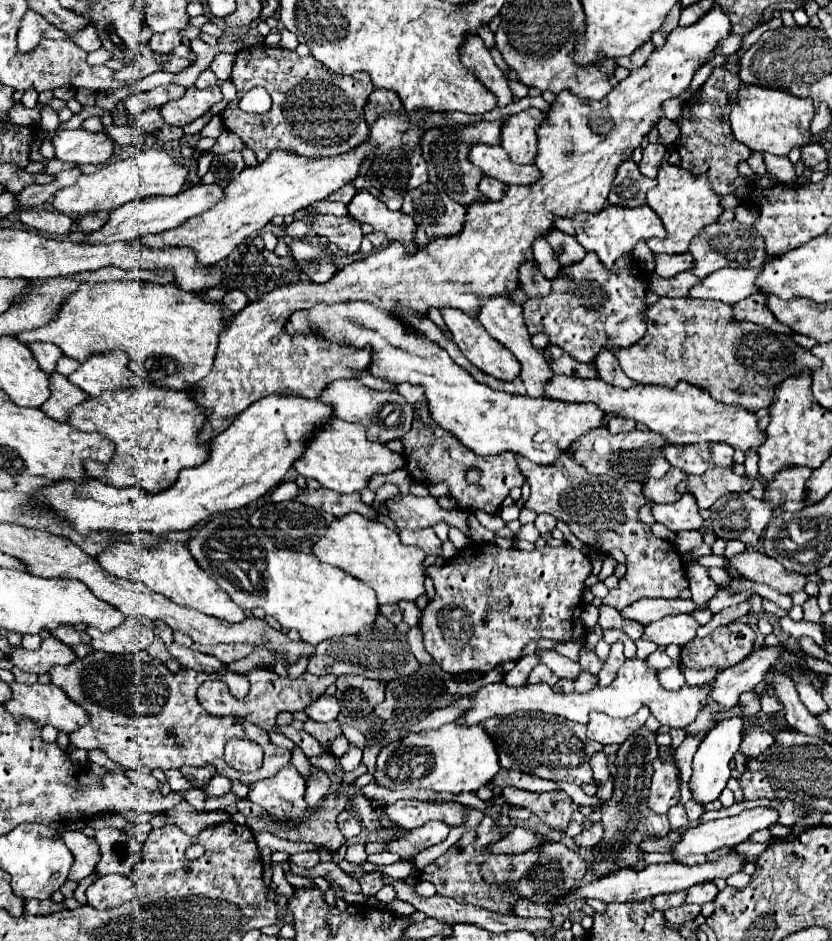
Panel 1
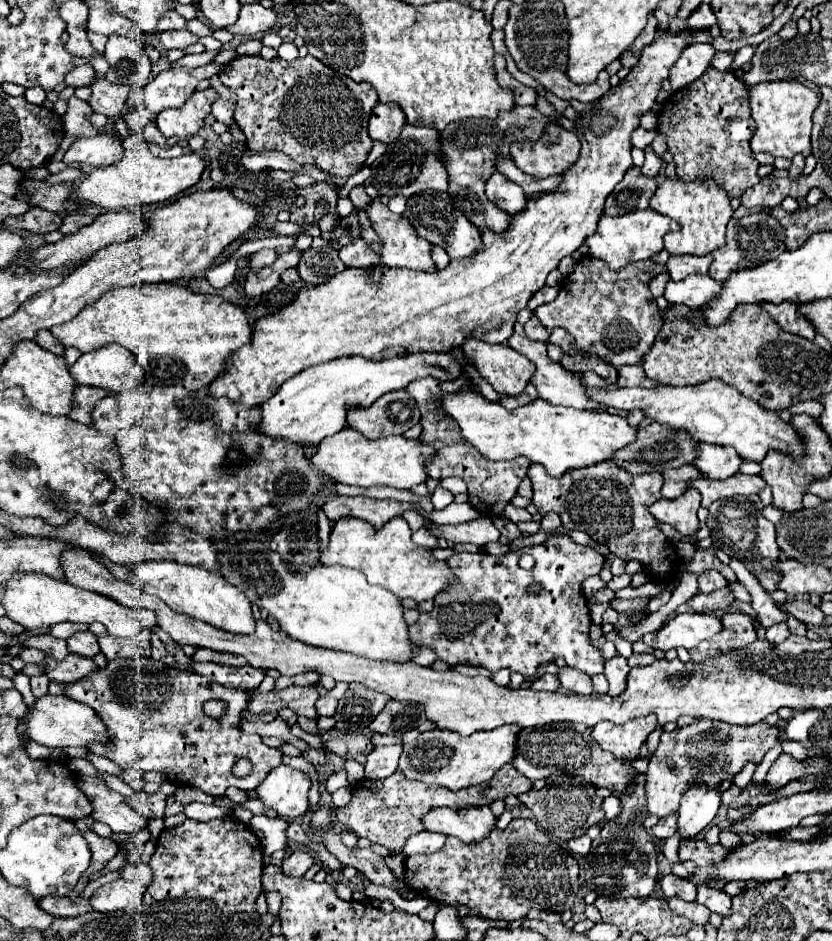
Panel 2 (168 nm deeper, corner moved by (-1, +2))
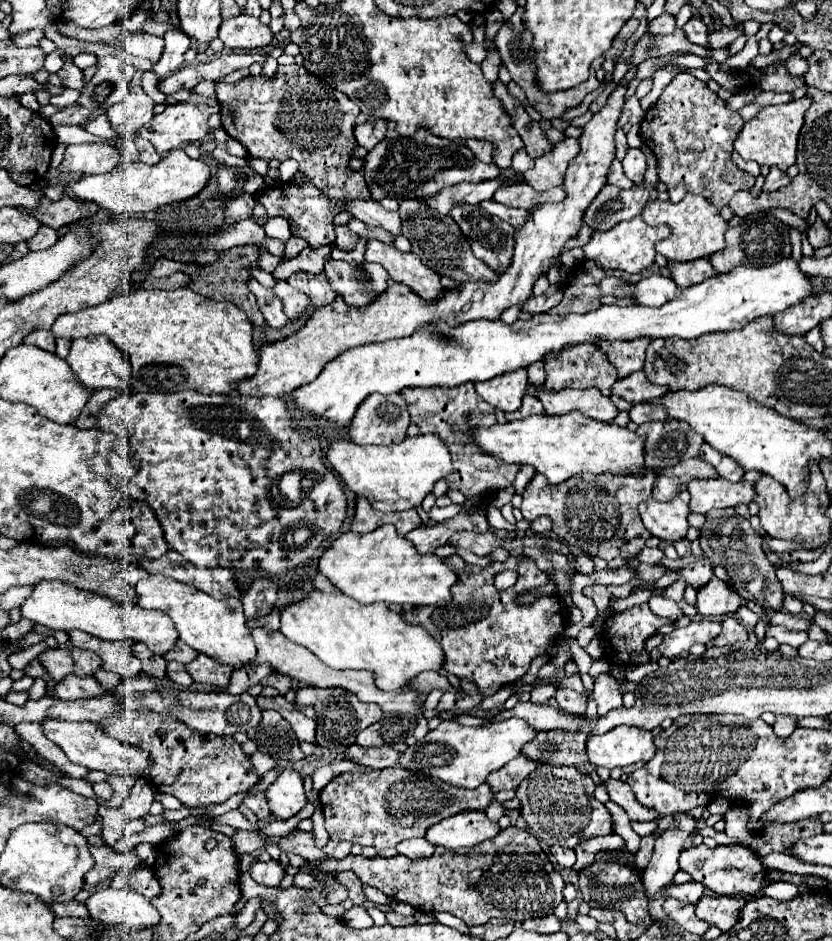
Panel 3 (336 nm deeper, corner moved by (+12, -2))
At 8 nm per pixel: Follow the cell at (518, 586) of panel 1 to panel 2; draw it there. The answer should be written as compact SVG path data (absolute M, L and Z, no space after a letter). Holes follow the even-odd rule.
M558 534L550 538L546 544L520 548L518 552L510 552L506 556L492 556L486 550L468 554L456 552L448 560L452 572L458 578L458 584L448 588L448 592L440 592L434 598L434 610L420 614L420 618L410 626L410 640L418 646L432 648L440 660L448 664L472 664L488 668L490 672L498 672L508 668L510 672L518 672L522 676L534 676L538 666L546 662L554 662L556 658L564 658L564 662L576 670L586 672L588 676L604 672L604 660L590 644L588 628L590 628L590 608L582 594L582 582L588 576L594 576L602 570L604 558L590 546L576 544L570 536ZM522 554L532 554L536 564L532 570L522 570L518 566L518 558ZM528 584L542 584L544 590L534 596L526 592Z

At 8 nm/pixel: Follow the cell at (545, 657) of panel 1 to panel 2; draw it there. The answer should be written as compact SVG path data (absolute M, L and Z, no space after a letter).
M560 668L560 682L562 682L562 688L566 688L568 692L574 692L574 694L592 694L594 688L592 688L592 680L588 674L584 672L576 672L574 668Z

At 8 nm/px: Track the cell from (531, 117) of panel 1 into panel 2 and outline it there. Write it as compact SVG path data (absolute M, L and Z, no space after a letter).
M550 126L548 132L538 140L528 144L512 144L514 164L534 176L548 178L566 172L572 162L580 156L580 138L576 132L568 132L562 126Z

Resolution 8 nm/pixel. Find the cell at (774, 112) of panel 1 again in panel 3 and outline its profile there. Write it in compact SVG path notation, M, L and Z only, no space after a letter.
M803 96L799 100L791 100L787 104L777 106L763 106L759 114L743 124L743 130L739 132L735 140L735 150L743 160L755 160L757 164L765 166L779 166L781 170L787 170L791 164L795 164L795 150L797 150L797 136L803 126L803 114L811 106L811 98Z

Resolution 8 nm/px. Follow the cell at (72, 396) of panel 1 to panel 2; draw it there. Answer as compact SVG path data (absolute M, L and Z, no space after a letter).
M78 386L74 392L74 402L72 402L72 412L68 418L82 422L82 424L92 424L92 410L94 404L102 398L106 398L110 392L104 388L92 388L92 386Z

